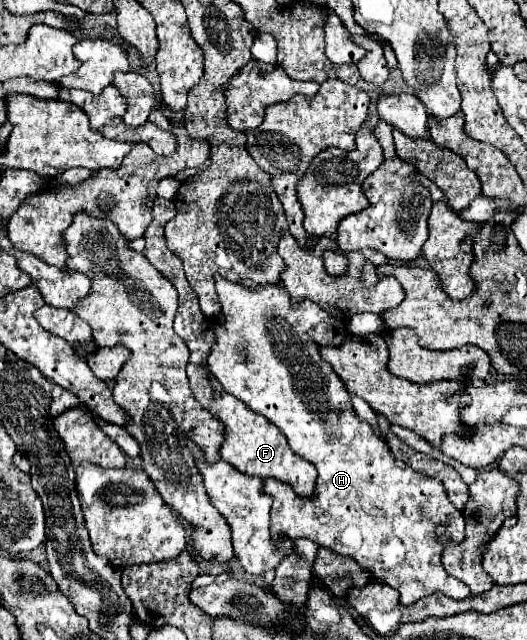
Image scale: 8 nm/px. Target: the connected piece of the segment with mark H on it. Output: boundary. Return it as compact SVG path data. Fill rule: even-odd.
M214 276L216 280L216 292L218 292L218 298L220 298L220 312L218 316L212 320L212 326L214 326L214 334L216 334L216 342L210 350L210 356L208 356L208 366L210 366L210 372L218 378L218 382L224 386L224 390L232 396L236 396L238 400L242 400L250 410L266 416L274 426L278 426L284 436L288 438L288 444L292 446L292 450L300 456L300 458L306 458L310 460L316 470L318 470L318 484L316 484L316 496L312 502L308 500L302 500L294 494L294 490L274 478L266 478L264 480L264 490L266 494L270 494L274 498L274 504L272 504L272 538L276 540L278 534L284 534L286 538L290 540L296 540L296 538L310 538L312 542L316 542L318 546L324 546L324 548L330 548L332 552L336 554L342 554L342 556L350 556L354 558L364 570L368 570L372 574L372 578L376 582L384 582L392 588L396 588L400 592L400 602L402 604L412 604L428 594L434 594L434 592L442 592L450 598L456 598L456 600L464 600L470 590L464 582L460 582L458 578L450 576L444 566L442 566L442 550L448 546L448 544L458 544L462 542L462 538L466 536L464 534L464 518L462 518L462 512L448 500L446 496L446 490L442 486L442 482L438 482L436 478L426 478L410 468L398 468L394 464L394 456L390 454L390 448L372 432L372 428L368 424L364 424L362 420L358 420L358 416L354 414L354 408L352 408L352 402L350 402L350 394L346 392L344 384L340 382L340 378L334 374L334 370L320 358L318 354L318 348L320 346L340 346L344 342L344 338L348 336L348 328L342 320L338 320L336 316L324 312L320 306L316 306L314 302L308 302L308 300L300 300L300 302L292 302L290 294L286 294L286 288L280 284L280 282L274 282L274 284L266 284L266 286L260 286L260 288L252 288L252 286L240 286L240 282L230 282L222 276ZM438 526L444 526L446 532L442 536L436 534Z

